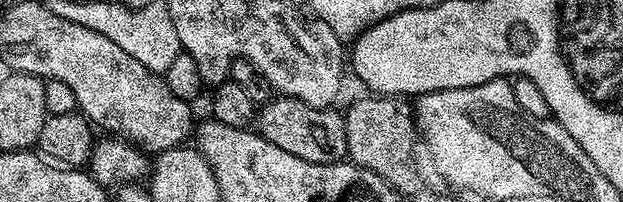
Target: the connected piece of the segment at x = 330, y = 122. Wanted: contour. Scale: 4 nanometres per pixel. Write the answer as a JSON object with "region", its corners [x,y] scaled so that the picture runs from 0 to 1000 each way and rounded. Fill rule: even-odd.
{"region":[[[449,470],[448,495],[430,490],[413,554],[413,649],[438,723],[451,723],[457,762],[470,762],[485,792],[494,792],[504,812],[541,812],[557,772],[557,649],[551,619],[552,579],[538,559],[531,535],[504,535],[482,495],[472,495],[469,475]]]}

